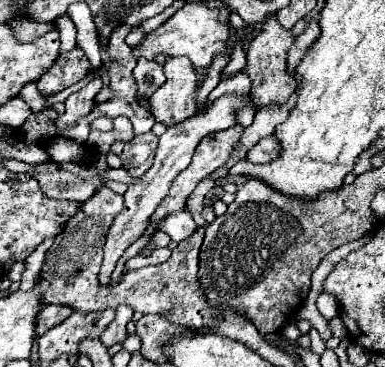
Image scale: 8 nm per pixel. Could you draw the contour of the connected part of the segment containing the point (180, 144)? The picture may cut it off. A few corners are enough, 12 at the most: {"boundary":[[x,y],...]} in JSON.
{"boundary":[[243,98],[167,128],[153,166],[123,194],[103,246],[99,280],[147,230],[203,136],[235,126]]}

